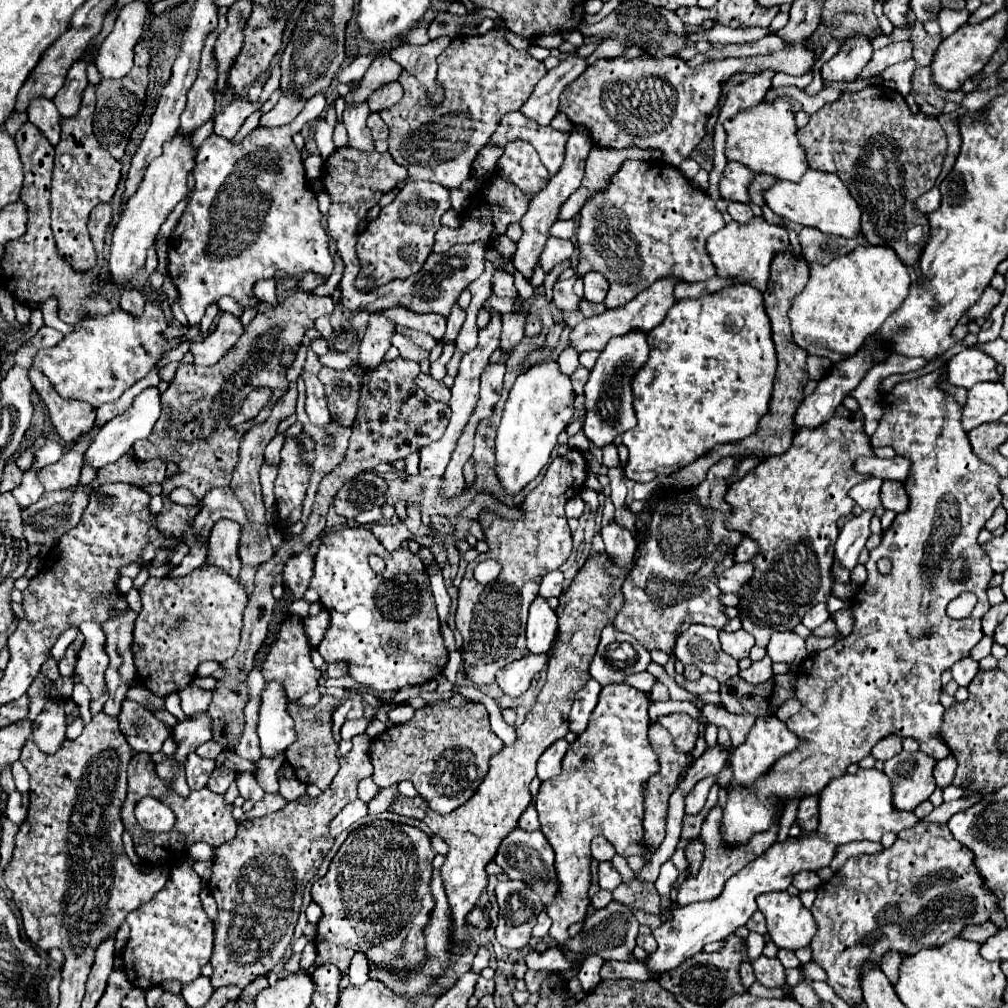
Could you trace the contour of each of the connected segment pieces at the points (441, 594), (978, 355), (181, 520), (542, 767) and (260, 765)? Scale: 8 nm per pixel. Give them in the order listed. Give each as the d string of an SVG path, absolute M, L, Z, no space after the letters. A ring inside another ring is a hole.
M433 565L427 569L429 577L431 577L431 591L433 591L433 597L435 597L435 603L437 603L437 611L439 611L439 619L441 619L441 625L447 625L447 619L449 619L449 609L451 609L451 597L443 585L443 575L441 575L441 569L439 565Z
M967 347L949 361L949 381L971 389L981 381L999 381L997 361L979 347Z
M295 291L283 303L273 307L269 311L269 317L267 311L257 313L257 317L249 323L249 327L245 327L237 345L217 365L211 367L181 365L177 369L167 391L161 395L163 411L151 435L143 441L135 441L133 445L133 453L143 461L159 457L163 461L173 461L179 465L179 473L163 481L163 493L161 493L163 511L157 515L157 525L161 533L175 535L177 539L181 539L185 525L191 523L199 511L199 505L191 505L191 507L175 505L169 499L169 493L175 487L187 487L197 499L203 499L203 495L209 489L229 485L231 473L237 465L239 441L243 433L249 431L253 425L263 423L269 417L275 401L289 387L289 381L285 377L287 369L279 365L279 353L283 353L285 347L299 349L305 331L313 329L315 321L321 315L333 313L333 307L335 305L329 295L319 297L309 291ZM255 389L271 389L271 401L251 421L231 427L229 421L233 413L239 409L241 401Z
M559 739L559 741L555 741L555 745L551 745L539 757L539 761L537 761L537 777L541 781L553 779L555 775L561 773L561 759L567 753L567 749L569 749L569 743L565 739Z
M261 757L257 763L255 763L255 771L251 773L257 783L265 789L265 793L277 793L279 791L279 783L277 783L277 771L281 767L283 761L277 761L277 759L265 759Z

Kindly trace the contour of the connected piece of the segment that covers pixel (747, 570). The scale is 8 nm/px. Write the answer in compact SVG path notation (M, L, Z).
M735 563L719 577L719 589L723 593L737 593L743 585L747 585L747 581L751 581L751 577L753 577L751 563Z

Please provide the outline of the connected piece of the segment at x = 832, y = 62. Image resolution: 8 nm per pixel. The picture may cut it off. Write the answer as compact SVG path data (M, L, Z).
M855 35L853 39L845 41L845 45L837 51L833 59L829 59L821 67L823 81L837 81L837 83L849 83L859 77L863 67L869 63L873 55L871 43L865 35Z

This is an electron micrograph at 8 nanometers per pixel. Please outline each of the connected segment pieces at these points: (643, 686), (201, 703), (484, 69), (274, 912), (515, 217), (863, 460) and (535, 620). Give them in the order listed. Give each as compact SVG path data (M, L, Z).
M643 671L643 673L633 673L631 677L627 677L625 683L633 685L633 687L639 689L639 691L648 692L653 689L653 685L657 683L657 679L655 679L649 671Z
M194 682L179 692L180 705L188 716L206 711L212 700L214 690L204 690Z
M499 17L497 25L485 35L461 35L439 55L437 79L445 85L445 103L431 105L425 87L409 73L401 71L399 83L405 89L403 99L391 109L383 109L379 115L389 127L389 153L393 159L409 169L407 181L433 181L449 189L459 187L471 173L471 163L477 153L489 143L501 117L509 111L517 111L535 81L547 73L545 65L533 59L527 51L515 49L507 37L505 21Z
M361 733L351 741L353 749L339 759L339 771L327 791L315 799L303 795L273 815L239 823L235 839L215 849L213 875L207 885L219 907L219 917L213 921L215 947L211 955L215 969L211 983L215 987L247 987L255 977L267 975L283 961L299 919L303 889L317 875L335 843L333 837L327 837L327 825L331 817L357 797L357 783L371 777L367 745L373 739Z
M499 177L493 181L491 187L481 187L477 191L471 193L469 197L469 205L465 209L467 215L463 215L461 219L461 227L459 229L439 229L439 233L435 235L435 245L433 245L433 251L435 253L445 253L449 247L453 245L459 245L459 243L473 243L473 241L487 241L491 243L497 235L503 235L507 225L511 223L517 223L523 213L527 211L527 197L523 197L523 193L511 185L505 177Z
M859 457L855 461L857 473L869 473L879 479L895 479L905 481L911 473L911 461L905 457L893 457L893 459L879 459L879 457Z
M541 595L529 607L527 649L531 653L547 653L557 635L557 613Z

